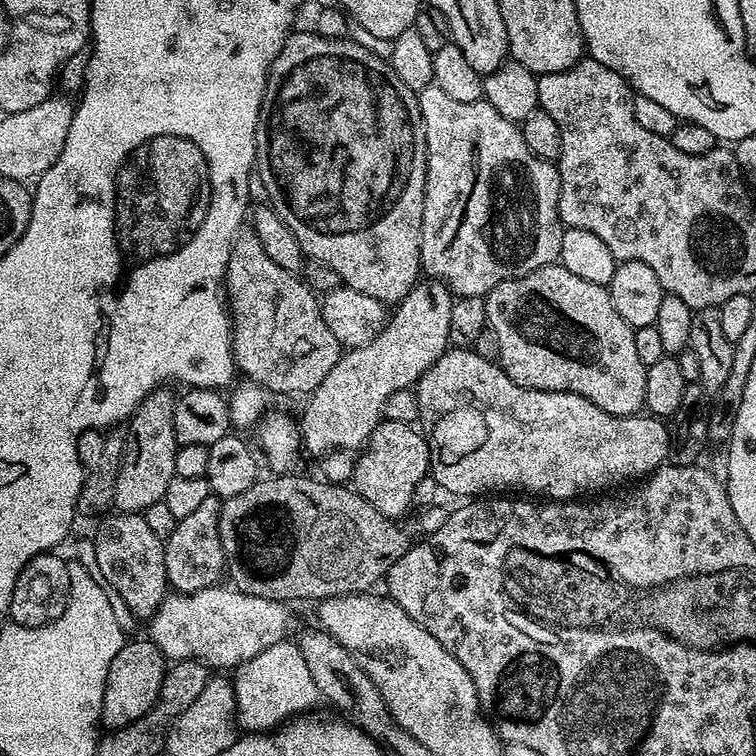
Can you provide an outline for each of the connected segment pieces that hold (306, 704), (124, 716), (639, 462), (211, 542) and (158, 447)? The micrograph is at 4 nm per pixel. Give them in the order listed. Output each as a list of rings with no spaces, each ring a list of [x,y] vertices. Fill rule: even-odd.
[[[291,639],[269,646],[262,654],[254,654],[254,658],[235,669],[231,681],[236,695],[236,724],[248,734],[271,732],[297,714],[311,713],[318,701],[314,678],[310,678],[300,645]]]
[[[151,638],[144,640],[129,639],[114,654],[110,670],[106,674],[106,690],[102,694],[100,722],[105,729],[115,730],[138,722],[146,710],[156,705],[158,690],[162,690],[162,678],[166,671],[166,657]]]
[[[449,347],[448,351],[436,359],[432,367],[427,368],[421,374],[420,379],[414,385],[416,401],[418,402],[418,420],[430,441],[431,447],[440,455],[440,460],[433,459],[430,464],[431,479],[436,479],[440,488],[445,488],[452,496],[464,496],[460,498],[480,498],[485,494],[527,494],[532,498],[547,498],[552,502],[572,502],[577,498],[584,498],[587,492],[600,494],[603,488],[616,488],[627,480],[640,482],[652,475],[661,464],[669,459],[668,425],[663,419],[651,414],[637,414],[634,416],[611,416],[606,414],[594,402],[582,398],[578,394],[569,392],[547,392],[546,390],[534,390],[523,388],[510,379],[500,367],[499,363],[482,358],[473,349]]]
[[[210,495],[201,502],[187,518],[182,518],[174,526],[174,534],[164,541],[166,558],[166,578],[176,592],[197,592],[213,587],[221,575],[225,575],[222,542],[219,540],[219,512],[221,501]]]
[[[157,390],[148,395],[139,406],[136,407],[136,413],[127,421],[128,437],[123,437],[124,453],[120,459],[120,469],[118,470],[118,482],[116,483],[116,503],[115,507],[120,512],[143,512],[154,502],[164,499],[166,486],[170,478],[174,478],[174,454],[178,447],[176,435],[174,434],[174,410],[176,409],[177,397],[171,396],[171,391]]]

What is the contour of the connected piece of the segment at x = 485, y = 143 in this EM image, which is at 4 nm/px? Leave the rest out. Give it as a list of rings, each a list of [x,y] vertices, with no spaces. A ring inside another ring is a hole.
[[[435,86],[424,88],[418,93],[420,97],[420,113],[422,126],[426,134],[426,182],[424,183],[424,209],[422,210],[422,230],[420,231],[420,267],[425,277],[432,280],[442,280],[448,285],[450,291],[457,297],[483,296],[507,280],[530,274],[547,264],[555,264],[560,258],[562,234],[565,227],[560,223],[558,214],[558,194],[560,193],[560,169],[553,161],[538,158],[526,146],[519,127],[513,121],[502,118],[494,106],[481,98],[478,102],[457,102],[442,94]]]

